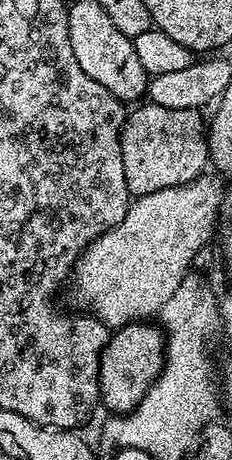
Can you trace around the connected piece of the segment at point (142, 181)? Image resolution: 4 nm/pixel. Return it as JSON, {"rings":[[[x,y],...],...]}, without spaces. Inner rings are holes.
{"rings":[[[140,103],[136,109],[124,118],[124,126],[120,132],[120,150],[122,151],[122,171],[126,175],[126,187],[133,198],[145,197],[154,191],[162,191],[166,187],[189,185],[205,172],[208,160],[208,143],[206,140],[206,121],[195,109],[175,109],[174,107],[158,107],[151,103]]]}

